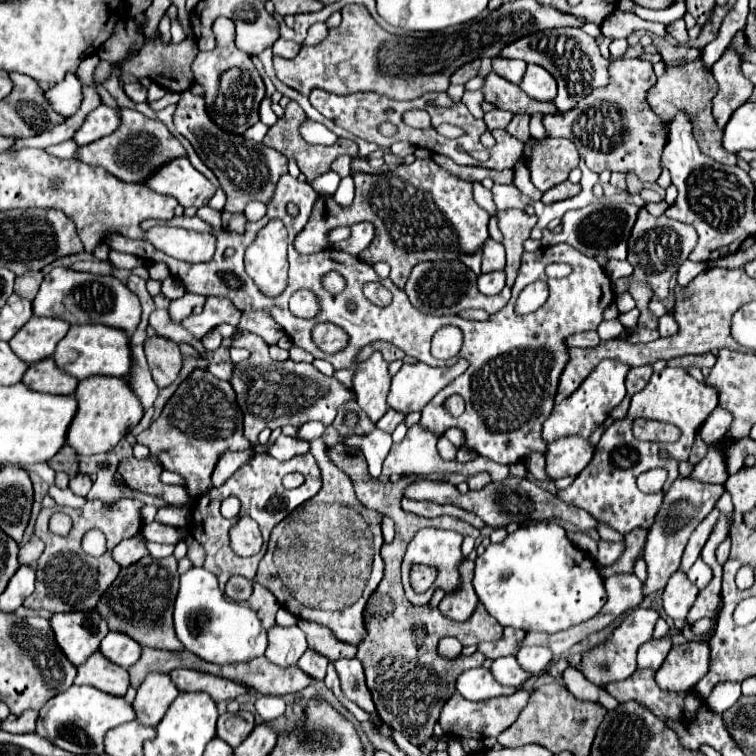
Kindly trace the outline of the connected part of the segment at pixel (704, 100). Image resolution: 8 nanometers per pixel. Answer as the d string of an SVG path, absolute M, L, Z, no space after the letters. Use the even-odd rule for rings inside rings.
M699 57L685 65L685 67L667 67L665 75L657 79L655 87L649 89L647 93L647 101L651 105L651 109L669 125L673 119L675 119L675 113L679 109L685 109L691 117L691 123L693 123L693 135L701 147L701 151L709 157L713 157L715 161L719 163L725 163L725 165L735 165L737 159L733 153L725 151L723 149L723 129L719 131L713 115L711 115L711 99L717 95L717 83L711 75L711 71L703 71L703 63L699 63Z

